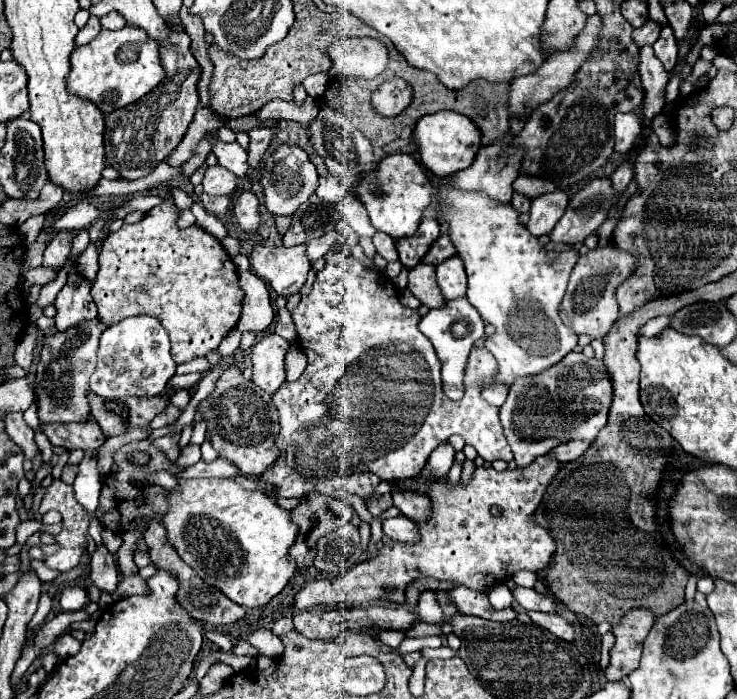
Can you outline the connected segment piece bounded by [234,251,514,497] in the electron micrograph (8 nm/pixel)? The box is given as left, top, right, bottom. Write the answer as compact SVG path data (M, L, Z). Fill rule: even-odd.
M344 251L328 253L324 259L326 265L318 271L310 295L302 297L292 311L298 343L308 357L308 365L300 379L282 383L272 395L280 413L280 433L276 437L280 457L260 477L236 475L234 481L248 491L274 491L278 497L302 497L310 491L342 497L342 479L352 473L374 473L390 483L416 477L430 453L440 443L446 443L450 435L462 435L488 463L496 459L510 463L514 455L502 433L498 407L486 403L480 395L482 389L478 387L478 377L496 373L494 356L486 349L472 349L464 373L463 398L460 401L446 399L440 385L438 355L430 339L418 329L418 311L400 303L394 293L394 283L386 275L364 267Z

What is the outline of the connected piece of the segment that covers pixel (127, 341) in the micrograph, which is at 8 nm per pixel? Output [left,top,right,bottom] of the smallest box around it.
[90,315,176,399]

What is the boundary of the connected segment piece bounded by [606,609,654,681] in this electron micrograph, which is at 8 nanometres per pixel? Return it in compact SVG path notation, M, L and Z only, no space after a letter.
M646 609L628 611L626 617L612 627L616 635L616 645L610 651L610 663L606 667L606 677L610 681L624 679L640 661L642 641L654 625L654 615Z

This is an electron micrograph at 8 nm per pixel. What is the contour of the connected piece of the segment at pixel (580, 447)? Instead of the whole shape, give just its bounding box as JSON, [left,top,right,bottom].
[552,441,590,465]

